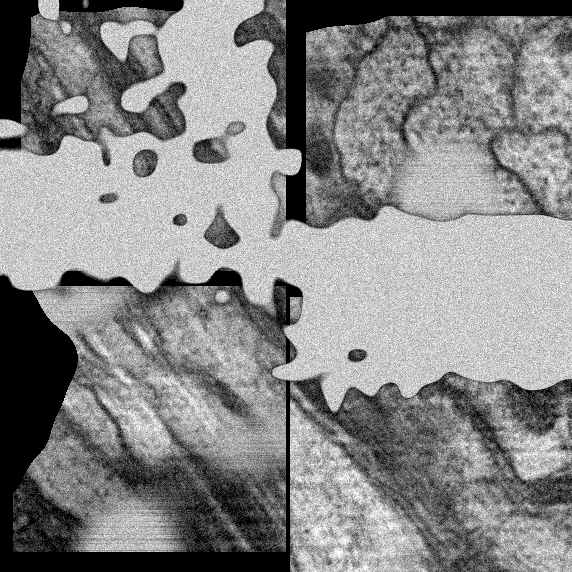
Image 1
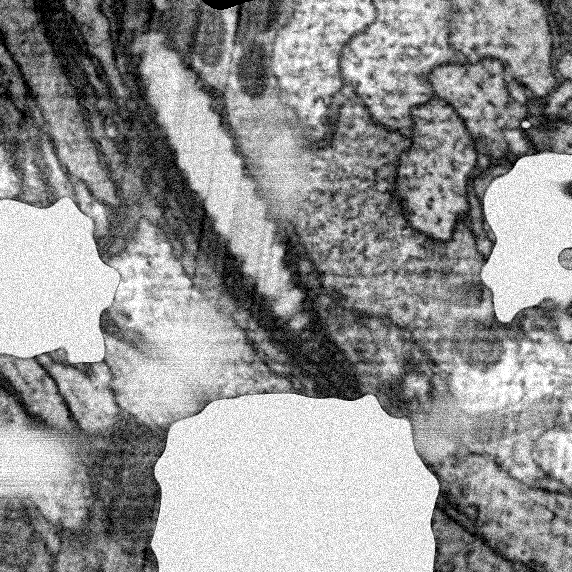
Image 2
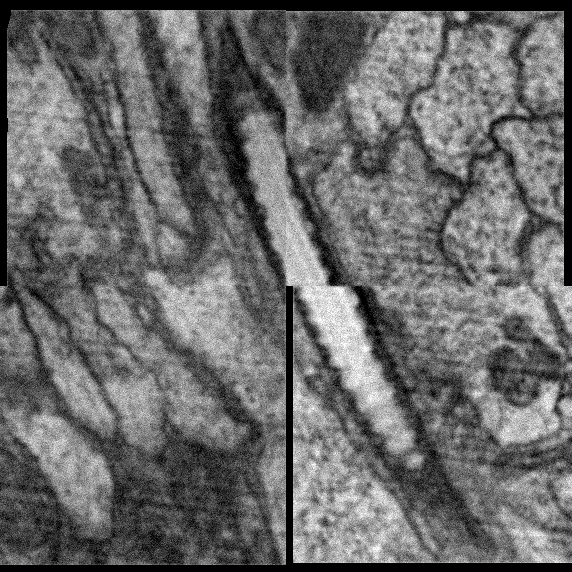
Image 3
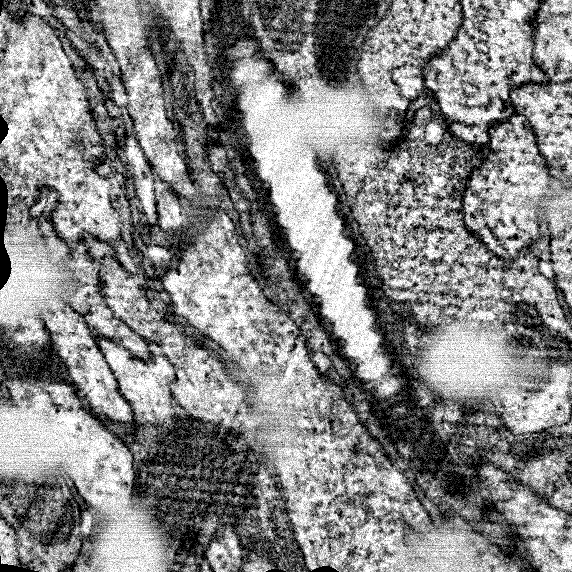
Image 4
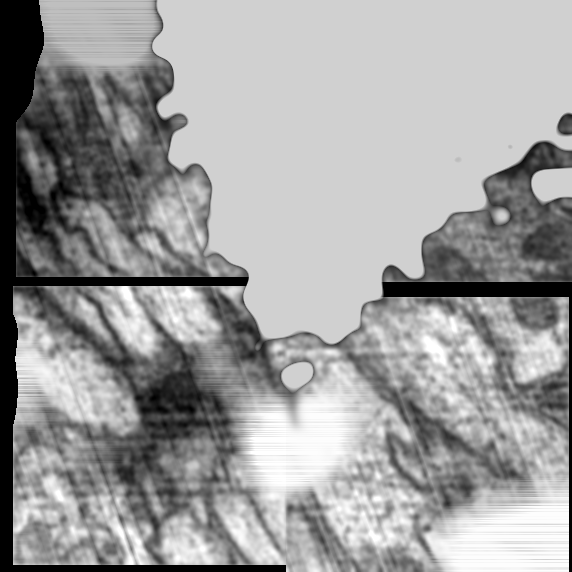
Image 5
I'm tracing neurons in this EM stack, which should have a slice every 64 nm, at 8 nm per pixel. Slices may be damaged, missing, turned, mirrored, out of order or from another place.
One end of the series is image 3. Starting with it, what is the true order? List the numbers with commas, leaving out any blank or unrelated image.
3, 4, 2, 1, 5

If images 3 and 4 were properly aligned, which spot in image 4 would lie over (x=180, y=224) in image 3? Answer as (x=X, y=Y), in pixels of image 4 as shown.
(x=186, y=200)

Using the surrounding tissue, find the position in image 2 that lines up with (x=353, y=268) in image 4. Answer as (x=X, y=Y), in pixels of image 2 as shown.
(x=292, y=268)

